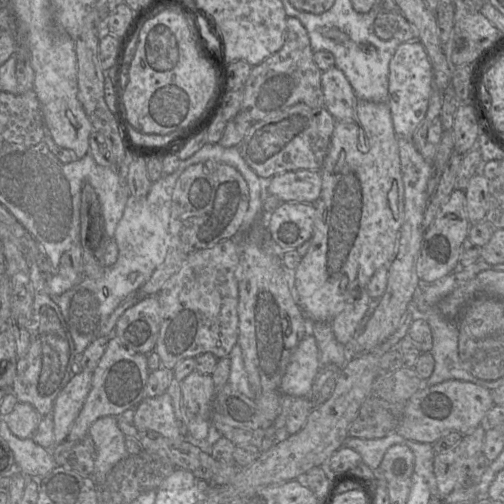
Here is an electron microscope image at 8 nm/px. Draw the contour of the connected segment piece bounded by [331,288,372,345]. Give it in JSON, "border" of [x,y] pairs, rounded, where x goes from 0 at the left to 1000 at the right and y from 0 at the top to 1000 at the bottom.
{"border":[[[720,571],[712,587],[685,607],[657,639],[663,665],[671,679],[690,685],[706,667],[706,653],[730,615],[734,595],[728,573]]]}

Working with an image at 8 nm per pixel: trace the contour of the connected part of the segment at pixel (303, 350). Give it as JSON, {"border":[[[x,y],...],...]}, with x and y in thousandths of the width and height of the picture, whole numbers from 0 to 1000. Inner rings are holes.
{"border":[[[613,661],[579,696],[573,722],[556,762],[560,784],[613,788],[633,730],[629,677],[625,667]]]}

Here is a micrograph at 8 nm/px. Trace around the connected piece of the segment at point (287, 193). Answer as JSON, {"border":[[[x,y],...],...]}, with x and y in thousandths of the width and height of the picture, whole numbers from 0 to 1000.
{"border":[[[637,337],[554,343],[526,361],[526,375],[562,401],[625,403],[639,377]]]}

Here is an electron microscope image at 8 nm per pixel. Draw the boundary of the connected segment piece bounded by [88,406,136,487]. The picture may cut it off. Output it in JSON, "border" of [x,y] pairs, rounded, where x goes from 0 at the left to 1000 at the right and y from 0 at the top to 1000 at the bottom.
{"border":[[[270,806],[252,812],[236,827],[200,827],[179,845],[175,859],[190,885],[183,950],[192,966],[208,956],[216,935],[256,903],[248,887],[248,863],[234,845],[232,829],[262,839],[268,815]]]}

